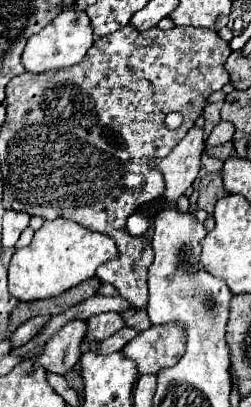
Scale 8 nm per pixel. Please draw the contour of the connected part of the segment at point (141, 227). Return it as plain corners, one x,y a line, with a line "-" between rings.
133,213
127,221
125,221
125,231
129,231
131,235
141,235
145,231
145,227
149,225
149,219
141,213

